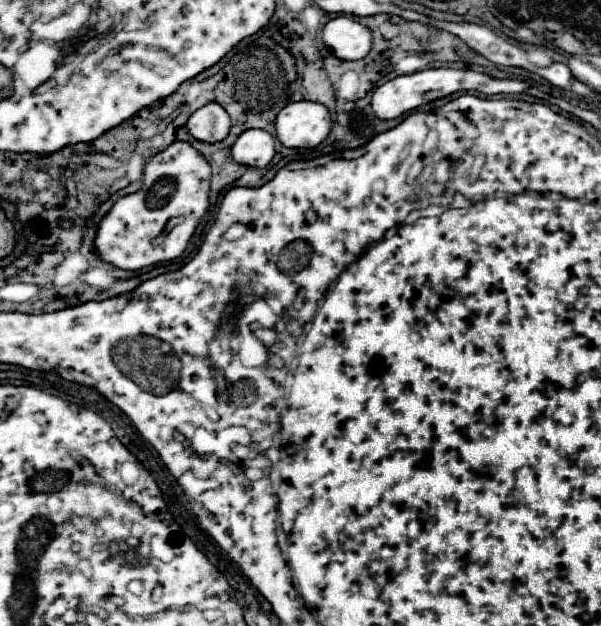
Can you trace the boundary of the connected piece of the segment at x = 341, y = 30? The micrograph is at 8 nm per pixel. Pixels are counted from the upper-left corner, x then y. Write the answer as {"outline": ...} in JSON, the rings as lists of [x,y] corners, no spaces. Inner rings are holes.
{"outline":[[[335,17],[323,27],[323,43],[335,57],[355,61],[369,53],[371,31],[351,17]]]}

